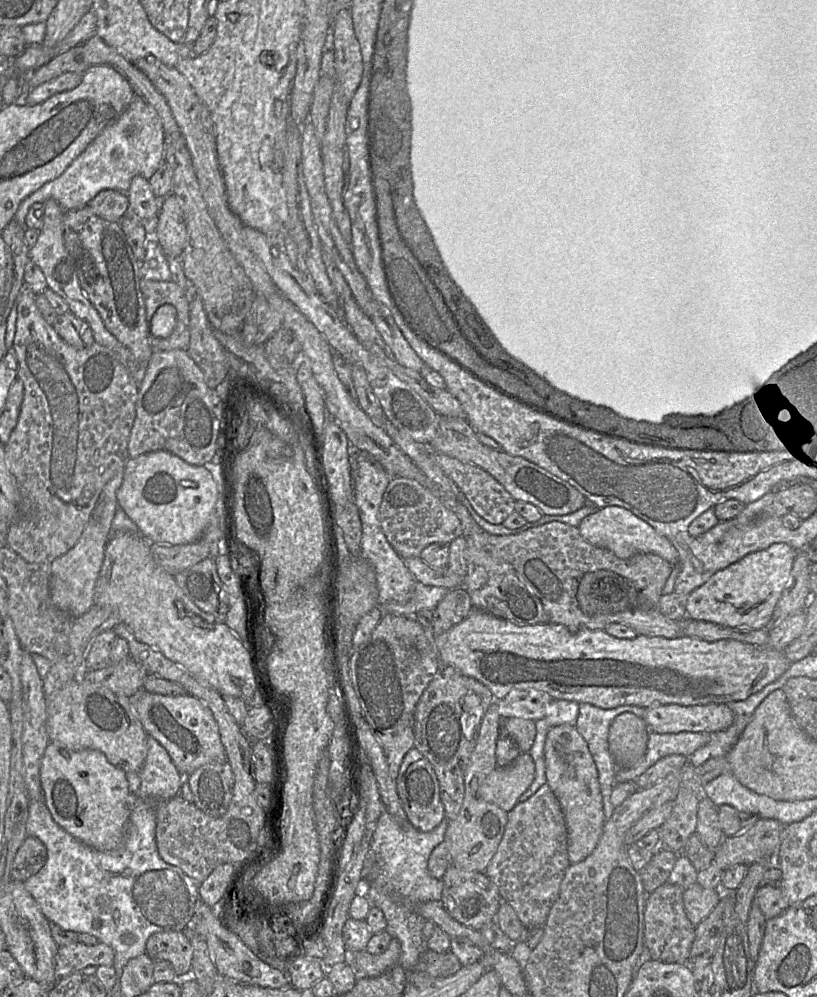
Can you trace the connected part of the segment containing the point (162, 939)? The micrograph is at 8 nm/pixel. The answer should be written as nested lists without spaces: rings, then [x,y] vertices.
[[[182,931],[157,932],[146,943],[146,954],[154,961],[170,962],[176,975],[189,975],[192,967],[193,948]]]

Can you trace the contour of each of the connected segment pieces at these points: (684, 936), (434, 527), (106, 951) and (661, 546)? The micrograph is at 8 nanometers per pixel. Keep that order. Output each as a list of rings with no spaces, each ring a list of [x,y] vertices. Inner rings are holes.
[[[664,883],[646,899],[644,912],[645,947],[652,959],[666,964],[688,964],[690,949],[695,938],[695,928],[688,920],[684,904],[684,889],[670,883]]]
[[[392,477],[383,494],[379,511],[381,527],[387,540],[403,559],[420,557],[422,550],[428,545],[450,544],[464,534],[458,516],[414,479]]]
[[[74,942],[58,948],[55,958],[55,981],[80,972],[87,966],[113,966],[114,950],[107,944],[86,945]]]
[[[608,506],[585,517],[577,527],[581,537],[588,543],[613,552],[620,559],[629,559],[637,554],[653,553],[671,565],[677,565],[679,554],[668,538],[638,518],[629,510],[619,506]]]

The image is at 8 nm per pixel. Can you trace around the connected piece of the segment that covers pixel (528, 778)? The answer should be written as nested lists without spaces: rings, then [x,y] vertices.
[[[521,753],[505,767],[496,767],[482,782],[478,794],[485,801],[509,812],[519,802],[519,797],[528,789],[535,777],[535,763],[529,753]]]

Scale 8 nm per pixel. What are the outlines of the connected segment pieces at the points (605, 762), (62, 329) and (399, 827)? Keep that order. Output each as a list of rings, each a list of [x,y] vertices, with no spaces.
[[[579,703],[579,713],[574,726],[587,743],[598,771],[603,799],[610,801],[615,784],[617,765],[609,748],[609,728],[612,721],[620,714],[630,712],[644,718],[646,708],[621,705],[614,708],[600,708],[589,703]]]
[[[70,310],[57,315],[52,326],[67,344],[76,349],[82,349],[95,343],[90,325],[85,320],[74,315]]]
[[[383,811],[377,820],[372,834],[370,850],[381,858],[390,882],[411,904],[440,901],[443,880],[433,878],[428,871],[428,859],[432,850],[445,839],[448,820],[442,822],[430,832],[420,832],[408,821],[397,823],[393,817]]]

